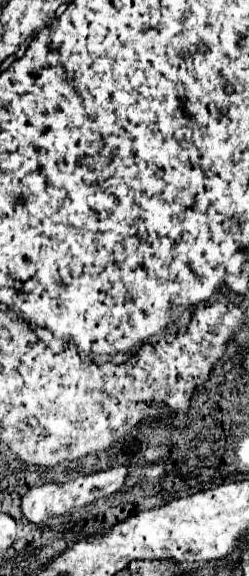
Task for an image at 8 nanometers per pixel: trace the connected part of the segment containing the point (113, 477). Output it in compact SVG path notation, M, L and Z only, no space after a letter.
M115 466L109 468L105 472L95 472L95 474L87 474L87 476L79 476L73 482L67 484L45 484L45 486L35 486L31 488L23 498L21 498L21 510L25 514L25 518L33 524L45 524L51 518L61 518L63 514L69 514L77 504L91 504L99 498L117 494L119 490L123 490L123 474L127 478L127 468L125 466Z

